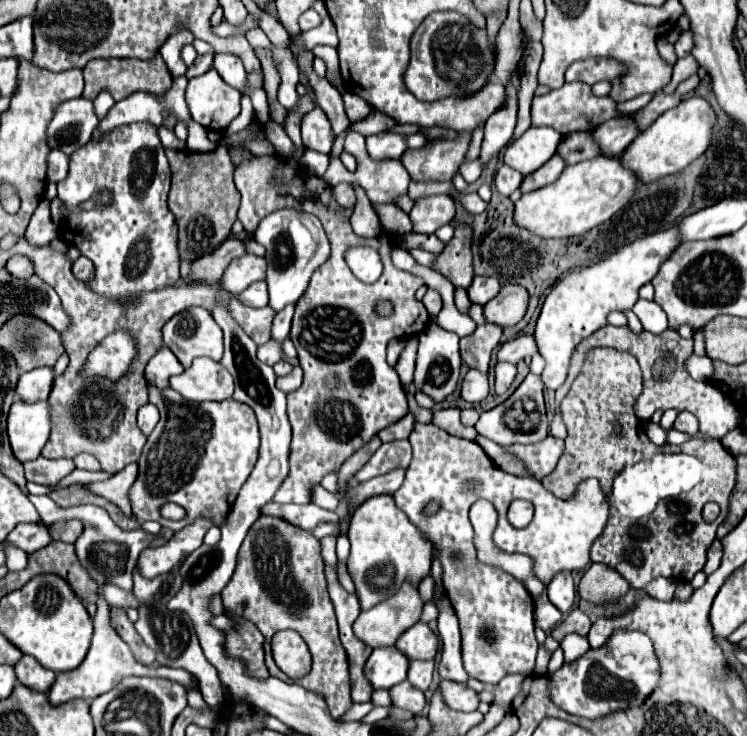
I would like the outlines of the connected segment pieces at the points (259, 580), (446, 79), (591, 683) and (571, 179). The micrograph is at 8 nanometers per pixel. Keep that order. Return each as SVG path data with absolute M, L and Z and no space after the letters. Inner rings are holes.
M258 517L242 541L236 571L220 595L226 609L254 621L254 625L264 635L266 665L272 677L292 681L324 697L334 719L340 719L348 711L352 705L348 661L336 633L336 615L326 589L320 541L310 531L294 527L276 517ZM282 629L298 631L310 647L314 663L312 671L302 679L290 679L276 667L272 659L270 641L272 635Z
M438 11L428 15L412 37L412 57L406 71L406 87L420 101L433 102L448 95L470 95L488 83L494 71L494 43L488 39L486 29L476 29L464 15L452 11Z
M620 631L604 647L590 649L580 659L564 663L562 671L550 675L550 695L560 709L586 719L596 719L616 709L640 705L648 693L656 689L656 681L658 661L652 649L652 641L648 641L648 637L644 637L640 631Z
M598 155L594 159L566 167L560 179L556 179L554 183L522 195L514 203L514 223L540 239L582 235L592 227L608 221L632 199L636 189L638 181L634 173L624 169L620 159Z

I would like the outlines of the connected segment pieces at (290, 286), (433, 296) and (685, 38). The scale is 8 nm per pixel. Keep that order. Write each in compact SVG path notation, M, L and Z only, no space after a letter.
M280 209L276 213L270 213L256 229L254 239L266 247L264 259L268 261L268 305L274 311L282 311L286 305L296 303L302 297L314 269L324 263L330 253L330 243L324 229L318 225L318 219L310 217L310 213L294 209Z
M428 289L428 293L424 295L422 302L425 305L431 320L432 317L434 317L434 323L435 323L435 318L441 311L443 306L442 298L440 297L440 295L438 295L438 293L436 293L436 291Z
M684 31L684 33L678 37L678 41L674 43L674 47L676 47L676 55L678 55L678 57L690 55L690 51L692 51L692 47L694 47L692 31Z

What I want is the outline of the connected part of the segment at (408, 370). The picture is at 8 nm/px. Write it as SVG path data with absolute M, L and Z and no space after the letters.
M410 337L406 339L406 347L396 363L396 371L400 375L402 385L410 385L412 375L414 375L414 359L416 359L416 351L418 351L418 337Z

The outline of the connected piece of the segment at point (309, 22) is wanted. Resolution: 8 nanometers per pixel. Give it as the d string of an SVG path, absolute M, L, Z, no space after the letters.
M308 9L306 13L300 15L300 29L302 29L302 31L314 29L314 27L318 27L320 23L322 23L322 19L320 19L320 15L318 15L314 9Z

